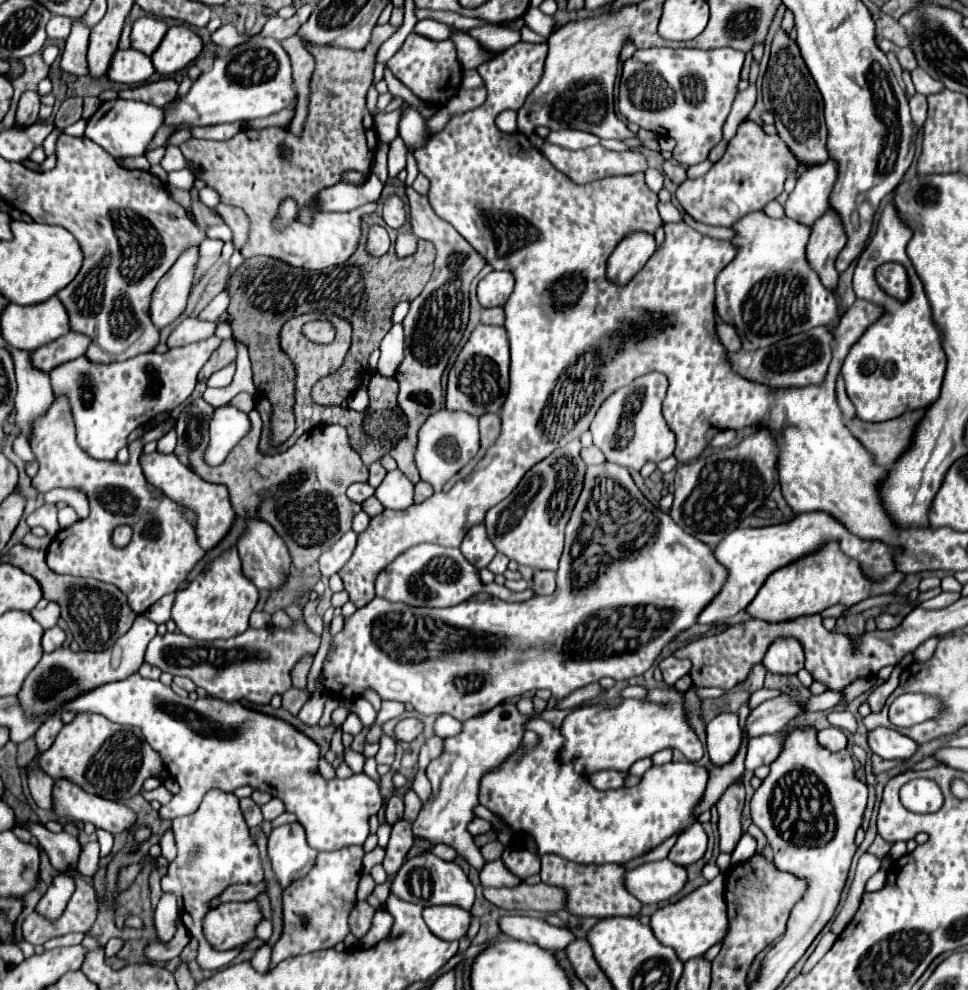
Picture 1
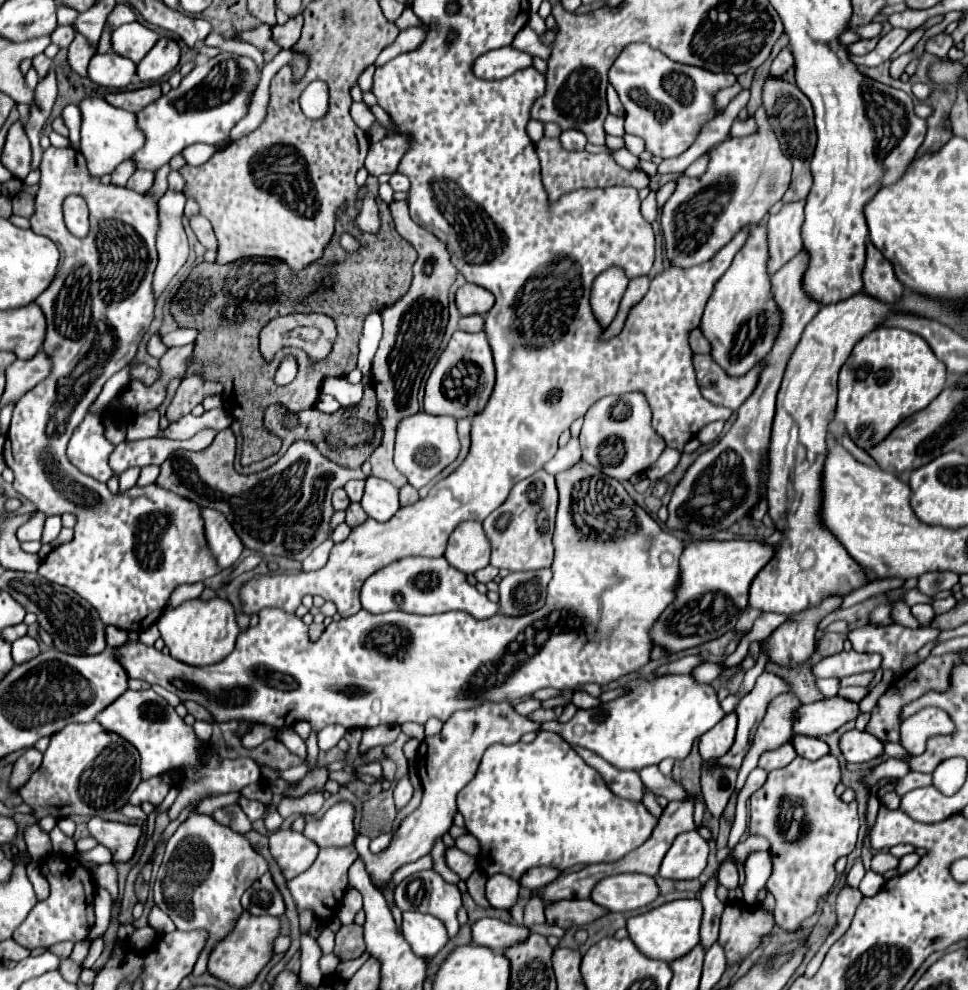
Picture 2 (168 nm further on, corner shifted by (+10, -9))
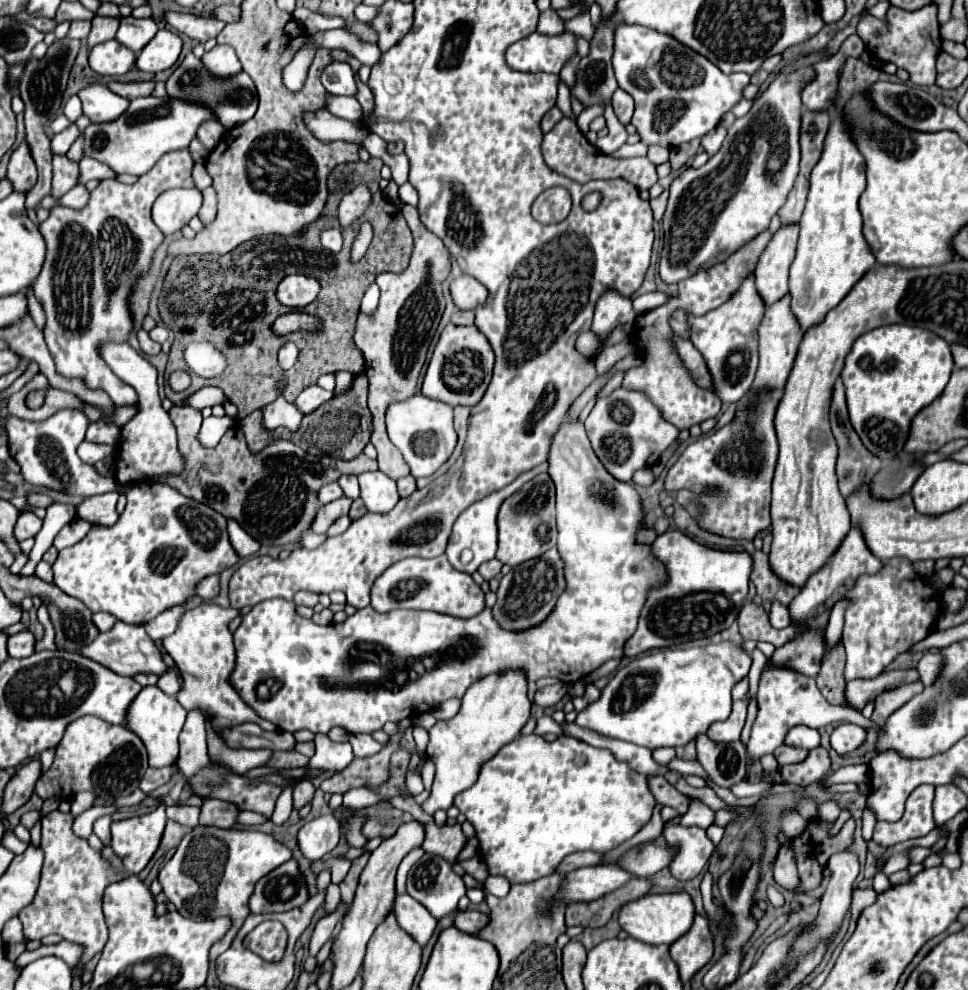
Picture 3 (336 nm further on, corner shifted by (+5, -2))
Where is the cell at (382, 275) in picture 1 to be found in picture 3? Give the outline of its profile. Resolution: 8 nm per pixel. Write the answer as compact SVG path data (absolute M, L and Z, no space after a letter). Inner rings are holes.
M370 159L370 161L358 161L352 163L350 181L342 187L332 191L328 197L324 211L318 221L308 225L302 233L296 233L292 237L282 235L264 235L250 239L236 249L232 249L226 255L180 255L172 261L162 293L158 297L158 311L162 321L176 333L170 359L166 365L166 377L170 369L188 369L184 363L184 347L190 341L210 341L220 353L226 355L228 367L222 371L222 375L216 375L214 379L202 379L196 373L192 375L192 385L182 391L174 393L172 389L166 389L166 397L174 403L184 407L186 399L196 393L204 385L216 385L220 387L226 397L236 403L238 415L236 419L244 419L256 409L262 409L264 405L272 403L278 395L276 385L286 375L286 401L294 401L296 395L318 381L324 373L336 373L336 371L350 371L354 375L360 375L364 371L364 357L362 351L354 345L354 325L356 315L360 311L360 299L366 293L368 285L374 281L374 277L380 271L402 271L404 265L410 261L410 249L412 249L412 235L410 229L400 215L398 207L394 207L390 201L384 201L382 191L378 189L380 183L380 169L382 161ZM366 183L372 201L370 207L348 227L342 229L344 245L340 253L326 255L326 249L320 245L320 231L330 227L340 227L336 211L342 193L350 191L352 187ZM370 221L374 229L374 239L366 251L366 255L358 263L350 263L350 247L356 239L356 233L360 229L360 223ZM290 273L302 273L306 277L314 277L320 283L320 293L310 307L304 307L302 311L308 315L314 315L322 321L320 331L300 331L286 337L278 337L272 331L272 323L276 319L266 319L266 309L278 307L276 301L276 285L282 277ZM284 341L294 341L298 345L298 361L292 371L282 371L278 367L276 353Z

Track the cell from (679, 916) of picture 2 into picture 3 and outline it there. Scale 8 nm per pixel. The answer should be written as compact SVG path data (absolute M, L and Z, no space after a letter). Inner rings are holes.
M680 891L680 893L656 893L656 895L644 895L636 901L622 905L620 913L618 913L618 923L630 937L634 937L642 943L670 945L678 937L682 937L682 933L686 933L690 929L694 913L696 913L694 903L692 903L688 893L684 893L684 891Z

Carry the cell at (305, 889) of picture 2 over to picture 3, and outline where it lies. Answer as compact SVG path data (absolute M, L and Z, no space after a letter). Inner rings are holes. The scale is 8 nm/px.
M330 857L326 861L316 861L316 871L322 871L330 867L332 871L332 883L342 883L342 879L346 877L348 869L350 869L350 861L342 859L342 857Z

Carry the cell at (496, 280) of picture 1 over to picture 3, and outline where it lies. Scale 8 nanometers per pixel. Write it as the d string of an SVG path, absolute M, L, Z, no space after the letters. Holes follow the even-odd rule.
M462 275L450 283L450 295L458 309L476 309L486 301L486 287L474 281L474 277Z

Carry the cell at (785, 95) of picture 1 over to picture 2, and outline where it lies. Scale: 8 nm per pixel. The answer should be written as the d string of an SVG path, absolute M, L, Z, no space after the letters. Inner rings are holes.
M767 76L765 84L763 84L763 108L767 112L769 124L775 132L775 136L777 136L779 144L781 144L781 150L785 152L789 162L793 164L793 180L791 180L789 190L783 196L783 202L801 200L809 194L811 184L813 184L809 164L811 164L811 158L813 158L815 142L817 142L815 124L813 124L813 108L809 104L809 98L805 98L805 94L795 84L787 82L785 78Z

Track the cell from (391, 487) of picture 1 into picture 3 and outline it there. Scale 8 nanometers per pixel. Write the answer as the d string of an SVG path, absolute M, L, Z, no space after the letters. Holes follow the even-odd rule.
M382 471L362 473L358 475L358 481L360 481L360 499L364 501L369 512L386 513L398 503L396 481L384 475Z

